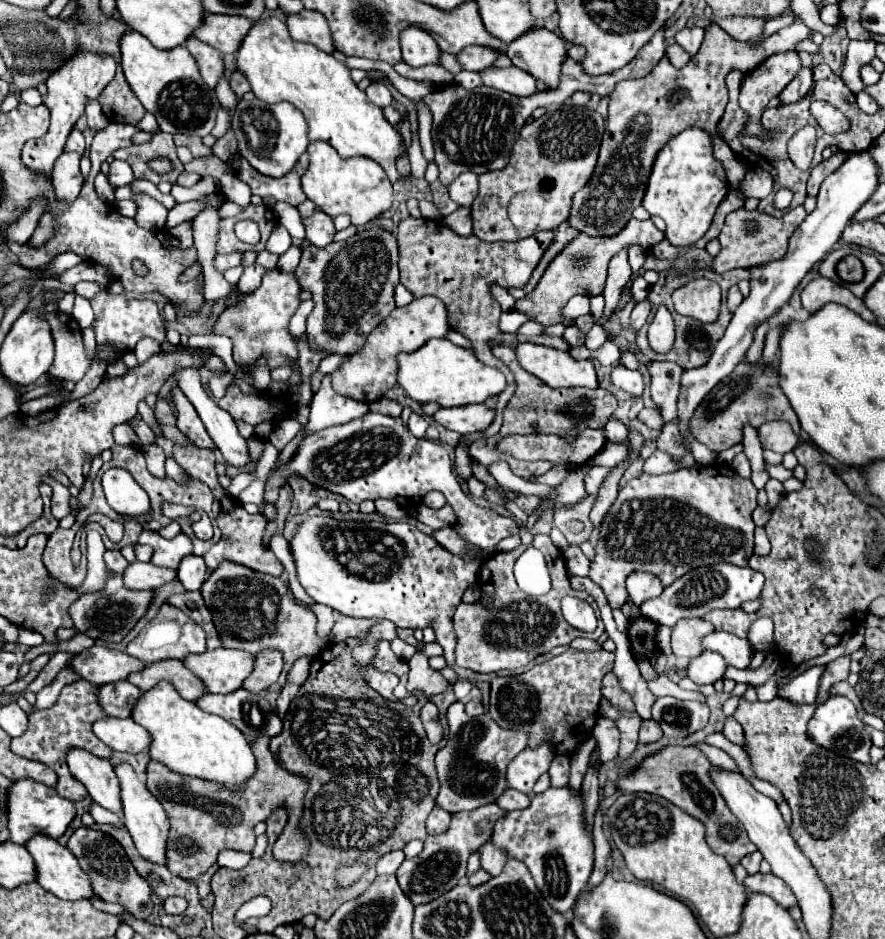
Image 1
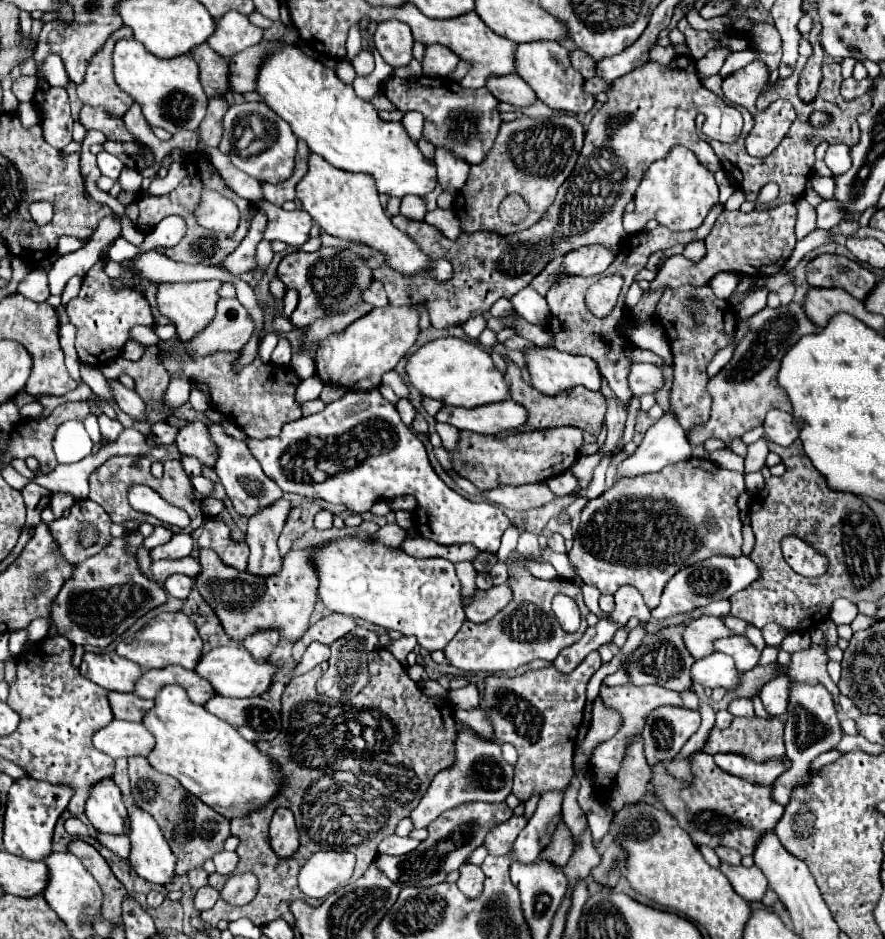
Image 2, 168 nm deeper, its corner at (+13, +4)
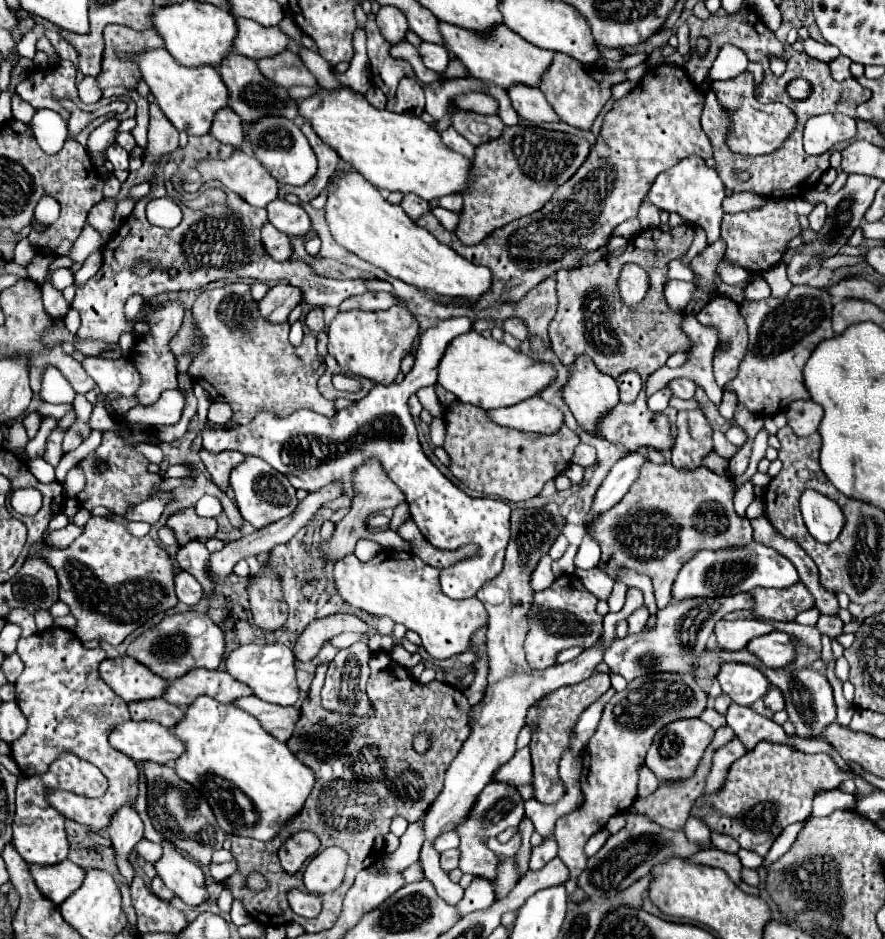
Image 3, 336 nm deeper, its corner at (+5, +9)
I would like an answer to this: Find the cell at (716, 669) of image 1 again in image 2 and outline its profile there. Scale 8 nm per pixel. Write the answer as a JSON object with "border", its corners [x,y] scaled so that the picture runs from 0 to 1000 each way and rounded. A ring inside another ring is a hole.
{"border":[[[807,695],[795,702],[789,702],[782,710],[784,727],[809,734],[816,732],[820,736],[836,732],[836,715],[832,712],[829,704],[818,695]]]}

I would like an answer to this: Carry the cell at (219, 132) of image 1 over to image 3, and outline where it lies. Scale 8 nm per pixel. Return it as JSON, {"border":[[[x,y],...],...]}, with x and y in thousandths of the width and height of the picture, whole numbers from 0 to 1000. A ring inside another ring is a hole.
{"border":[[[264,160],[258,170],[240,170],[237,175],[236,170],[228,170],[223,177],[227,185],[226,192],[223,194],[208,194],[208,202],[210,204],[221,204],[232,194],[244,191],[253,196],[253,200],[271,207],[280,217],[303,219],[314,209],[314,194],[296,177],[292,177],[289,173],[292,170],[287,170],[287,166],[278,164],[276,160]]]}

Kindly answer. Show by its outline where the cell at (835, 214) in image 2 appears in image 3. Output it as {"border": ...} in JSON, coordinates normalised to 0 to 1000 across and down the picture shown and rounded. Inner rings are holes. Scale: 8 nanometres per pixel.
{"border":[[[924,217],[918,226],[915,226],[915,230],[913,230],[913,234],[915,234],[915,243],[918,245],[929,245],[929,241],[931,241],[931,236],[933,236],[933,217]]]}

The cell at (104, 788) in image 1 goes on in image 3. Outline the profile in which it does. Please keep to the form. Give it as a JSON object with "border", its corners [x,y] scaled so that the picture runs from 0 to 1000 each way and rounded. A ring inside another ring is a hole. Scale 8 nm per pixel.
{"border":[[[140,856],[129,865],[129,869],[124,871],[124,878],[122,878],[122,890],[124,890],[127,901],[131,905],[136,931],[147,941],[151,935],[151,924],[147,920],[147,912],[149,912],[151,901],[163,890],[163,878],[160,878],[156,865],[151,863],[151,858]]]}

